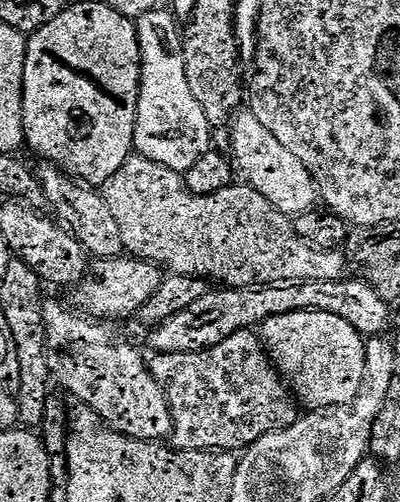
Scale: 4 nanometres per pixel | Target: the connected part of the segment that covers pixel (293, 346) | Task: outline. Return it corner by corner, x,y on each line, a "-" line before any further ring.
320,311
285,313
281,317
269,317
262,323
261,338
275,370
283,376
288,388
304,408
345,407
358,397
358,389
365,376
367,345
364,336
353,327
351,320

